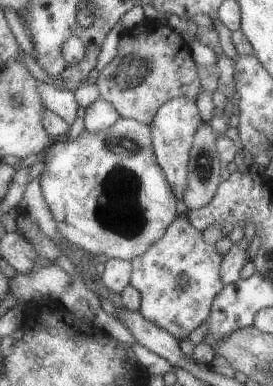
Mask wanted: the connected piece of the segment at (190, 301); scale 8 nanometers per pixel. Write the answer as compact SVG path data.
M187 215L174 217L158 241L140 257L131 259L129 284L140 295L140 315L165 329L174 339L184 339L207 319L212 299L222 291L219 273L222 258L214 245L204 241L203 233L190 225Z

